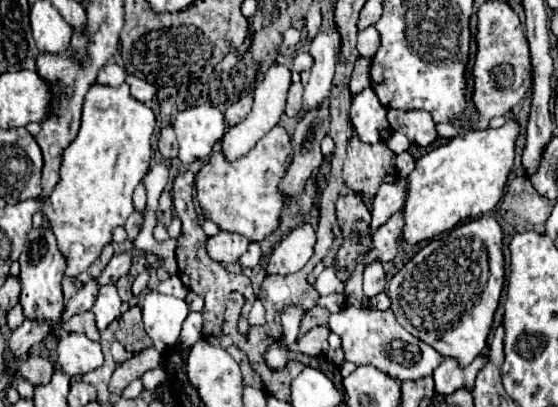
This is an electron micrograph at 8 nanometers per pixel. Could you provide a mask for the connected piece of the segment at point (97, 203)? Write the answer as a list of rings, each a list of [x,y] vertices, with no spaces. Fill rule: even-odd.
[[[95,83],[83,103],[83,117],[81,129],[71,145],[63,151],[61,163],[61,179],[55,185],[53,193],[43,205],[43,221],[55,233],[57,245],[67,259],[67,277],[77,277],[79,273],[87,271],[89,265],[101,255],[101,249],[111,243],[111,231],[119,225],[125,225],[127,217],[133,213],[133,191],[141,183],[143,175],[151,163],[151,135],[155,131],[155,113],[145,105],[139,103],[131,93],[129,85],[123,83],[121,87],[109,87]]]

